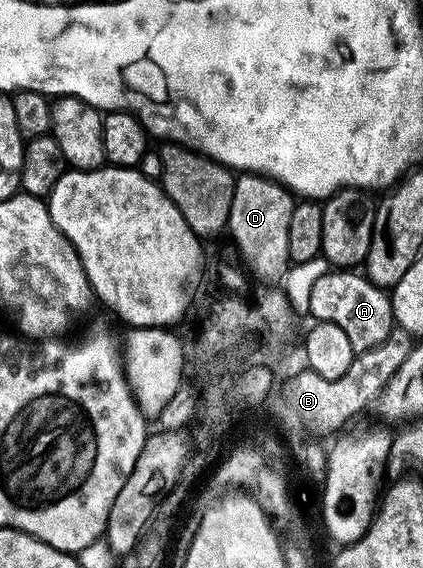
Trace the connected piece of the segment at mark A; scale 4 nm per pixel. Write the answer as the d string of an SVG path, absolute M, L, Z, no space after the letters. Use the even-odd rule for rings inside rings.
M350 268L331 269L320 276L316 284L312 284L309 317L314 322L336 324L348 335L355 352L371 350L384 344L396 328L389 293L383 287L372 284L365 273Z

